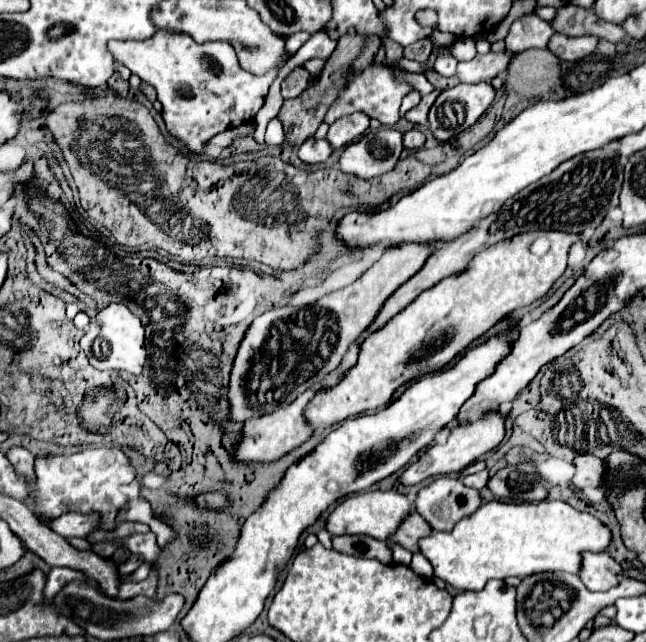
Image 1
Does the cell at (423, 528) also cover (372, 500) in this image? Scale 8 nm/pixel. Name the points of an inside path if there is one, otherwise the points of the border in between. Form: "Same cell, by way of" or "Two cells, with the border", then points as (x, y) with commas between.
Two cells, with the border (387, 541), (388, 538), (393, 533), (395, 533), (395, 531), (399, 528), (400, 522), (403, 521), (404, 517), (407, 517), (407, 515), (414, 508)

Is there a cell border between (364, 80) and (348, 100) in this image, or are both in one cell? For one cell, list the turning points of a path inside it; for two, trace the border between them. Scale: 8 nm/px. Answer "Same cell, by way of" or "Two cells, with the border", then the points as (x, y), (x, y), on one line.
Same cell, by way of (354, 89)

